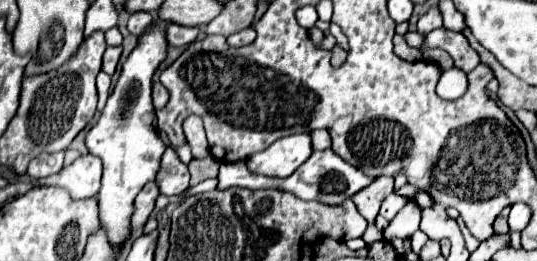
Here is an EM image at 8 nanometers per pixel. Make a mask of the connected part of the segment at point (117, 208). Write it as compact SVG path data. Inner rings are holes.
M156 18L150 30L138 38L138 46L126 58L118 84L110 94L98 124L86 136L86 146L90 154L102 158L104 164L102 188L98 192L100 220L102 220L100 224L102 228L106 228L112 244L128 240L134 198L144 188L146 182L154 180L160 168L160 156L166 148L154 124L156 112L152 104L152 76L168 52L168 40L166 40L168 26L170 22Z

